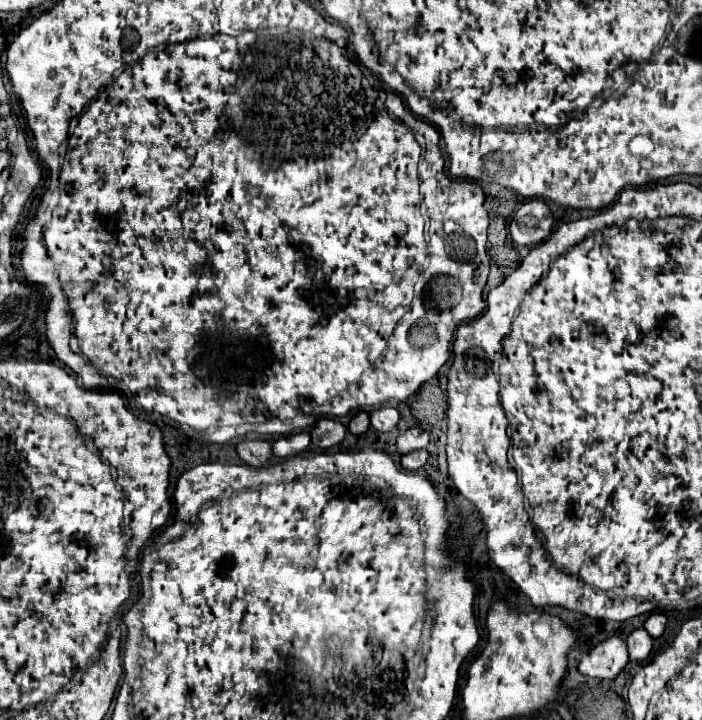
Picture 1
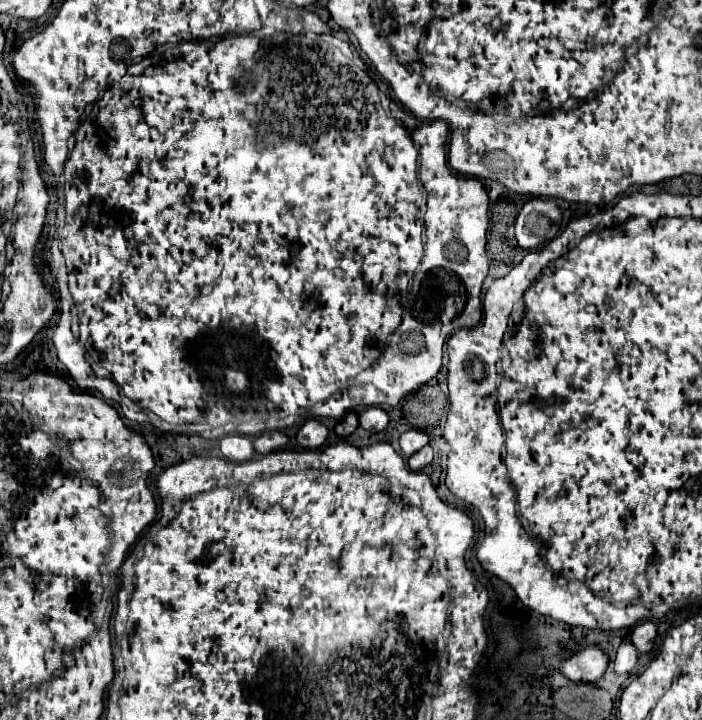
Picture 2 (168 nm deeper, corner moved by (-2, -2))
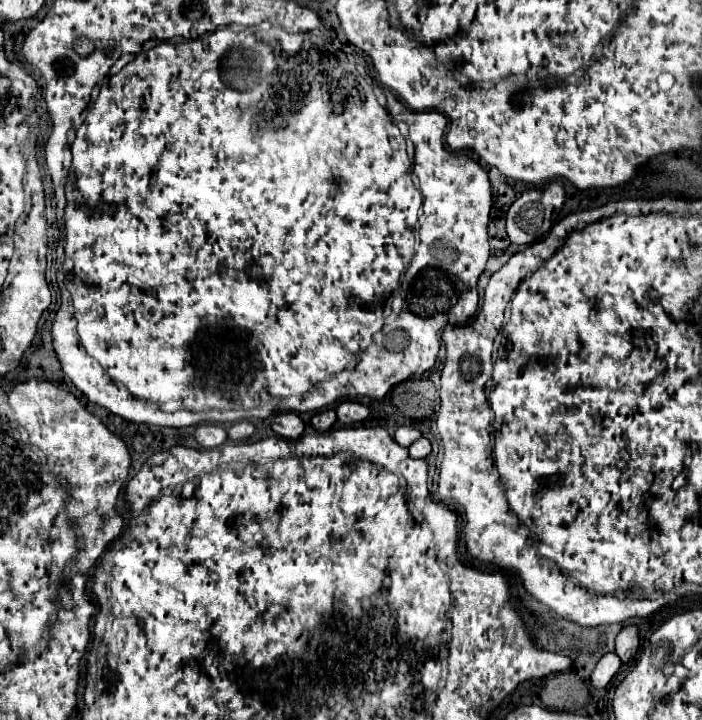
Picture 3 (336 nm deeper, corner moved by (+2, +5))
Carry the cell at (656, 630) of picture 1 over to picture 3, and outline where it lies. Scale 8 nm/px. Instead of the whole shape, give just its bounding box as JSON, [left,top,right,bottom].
[615,625,639,663]

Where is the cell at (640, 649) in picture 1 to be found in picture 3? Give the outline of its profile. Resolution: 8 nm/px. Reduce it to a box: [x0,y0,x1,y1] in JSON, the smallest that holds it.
[589,653,621,689]

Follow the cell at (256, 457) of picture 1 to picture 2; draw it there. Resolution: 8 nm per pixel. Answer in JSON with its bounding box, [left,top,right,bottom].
[221,436,255,462]

